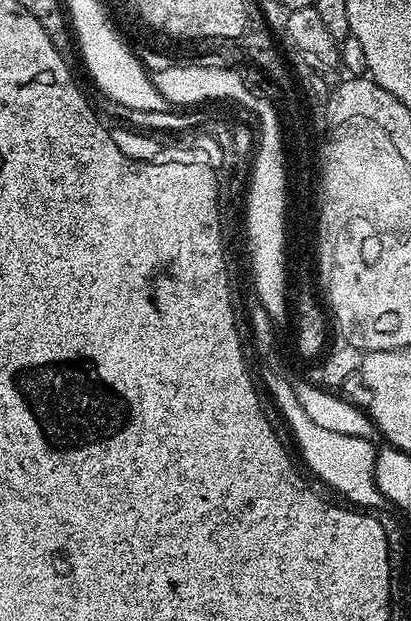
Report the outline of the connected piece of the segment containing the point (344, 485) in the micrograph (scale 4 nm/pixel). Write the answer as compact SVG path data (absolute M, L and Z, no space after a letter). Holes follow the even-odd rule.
M290 387L269 395L270 400L283 412L295 441L299 444L299 453L303 461L328 485L336 489L344 502L355 507L362 507L367 511L375 511L379 504L384 504L385 498L374 477L374 465L376 457L376 446L365 439L357 439L353 435L340 435L337 431L328 431L325 427L313 423L309 415L305 415L305 407L297 403ZM347 500L347 501L346 501Z

